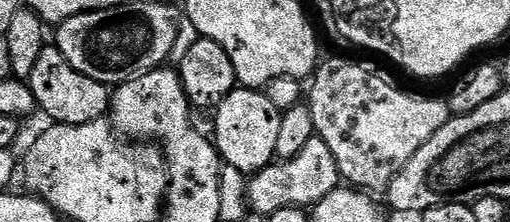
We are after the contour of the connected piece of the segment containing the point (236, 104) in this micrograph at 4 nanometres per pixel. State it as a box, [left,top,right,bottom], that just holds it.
[212,87,281,174]

